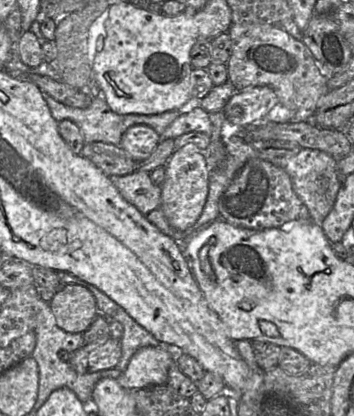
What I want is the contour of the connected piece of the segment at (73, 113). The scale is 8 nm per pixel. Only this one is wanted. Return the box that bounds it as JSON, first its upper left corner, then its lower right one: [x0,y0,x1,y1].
[45,95,181,145]

